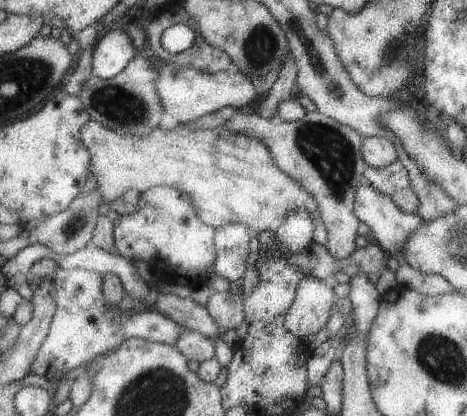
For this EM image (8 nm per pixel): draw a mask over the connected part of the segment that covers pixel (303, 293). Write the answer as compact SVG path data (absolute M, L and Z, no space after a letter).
M306 275L296 289L294 302L284 317L285 327L298 338L317 333L326 327L335 311L337 297L323 280Z

